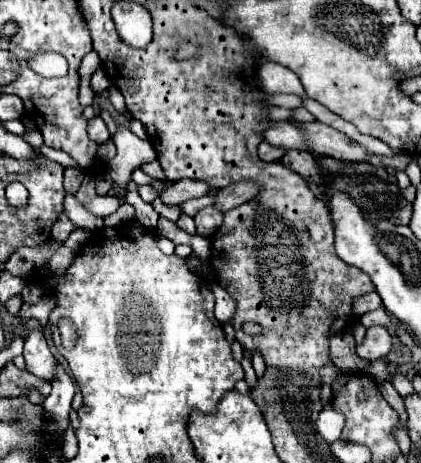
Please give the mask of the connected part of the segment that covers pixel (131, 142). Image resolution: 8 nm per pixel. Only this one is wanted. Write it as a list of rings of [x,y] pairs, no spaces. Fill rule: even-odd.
[[[117,124],[117,130],[113,134],[113,144],[117,148],[115,158],[107,164],[111,180],[117,184],[119,190],[127,190],[127,184],[131,180],[131,172],[139,168],[145,162],[151,162],[157,158],[153,144],[137,138],[127,126]]]

